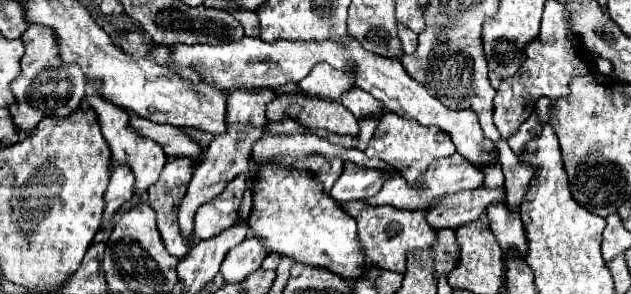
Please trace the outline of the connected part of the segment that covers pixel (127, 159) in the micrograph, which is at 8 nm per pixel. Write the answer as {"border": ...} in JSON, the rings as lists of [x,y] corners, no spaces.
{"border":[[[86,86],[86,102],[96,110],[98,114],[98,124],[102,128],[102,136],[106,138],[106,142],[110,144],[110,152],[112,152],[112,160],[114,164],[130,164],[132,172],[136,176],[136,190],[146,190],[152,182],[156,182],[156,178],[160,176],[164,164],[166,164],[166,154],[158,142],[152,142],[148,138],[140,138],[140,134],[136,134],[136,130],[132,130],[132,126],[128,126],[128,118],[130,114],[108,102],[106,98],[100,98],[100,90],[92,90],[92,86]]]}

